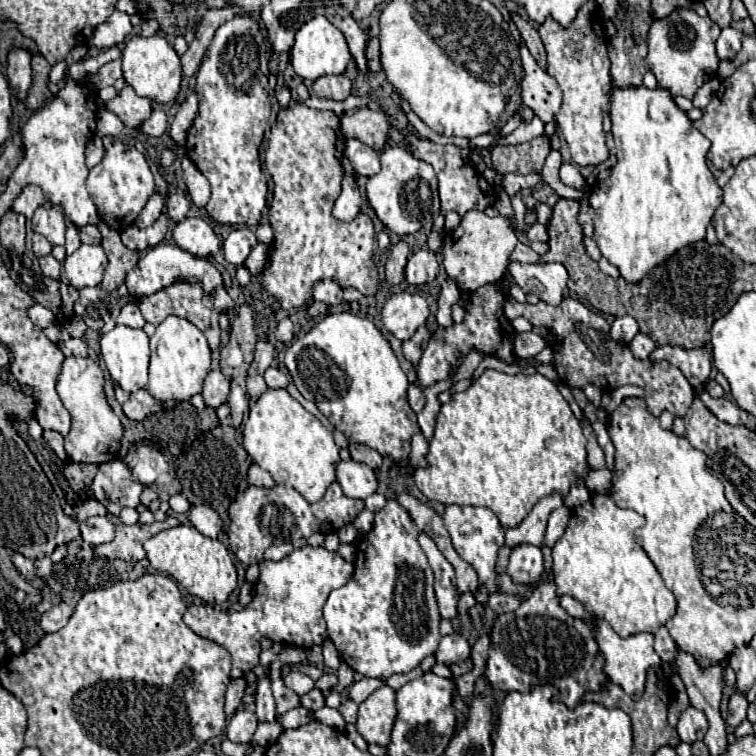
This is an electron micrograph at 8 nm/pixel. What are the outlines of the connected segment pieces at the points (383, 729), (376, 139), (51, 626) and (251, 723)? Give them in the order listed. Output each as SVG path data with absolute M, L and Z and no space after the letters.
M387 684L375 690L363 704L359 704L357 732L367 740L387 746L395 722L395 690Z
M361 108L353 114L341 114L341 132L345 138L357 138L363 144L371 146L375 152L381 152L387 142L387 114Z
M61 602L61 604L53 606L49 612L45 612L45 614L41 616L41 628L43 628L47 634L59 632L59 630L67 624L67 620L69 620L71 614L73 614L73 608L71 608L69 604Z
M239 708L235 712L235 716L231 718L231 722L227 724L227 730L225 730L225 736L235 742L235 744L247 744L249 738L253 738L253 732L257 728L257 718L253 712L245 710L245 708Z

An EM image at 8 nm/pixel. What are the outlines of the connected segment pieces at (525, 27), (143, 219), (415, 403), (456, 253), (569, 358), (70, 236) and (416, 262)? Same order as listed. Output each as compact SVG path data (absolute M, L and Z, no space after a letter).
M511 12L511 20L515 22L517 30L521 32L521 38L523 38L525 46L529 48L531 56L535 58L535 62L537 62L541 68L545 68L545 56L547 56L547 54L545 54L545 48L543 48L543 44L541 44L541 38L539 38L535 26L533 26L531 22L523 20L517 12Z
M155 192L155 194L147 200L145 208L143 208L141 214L139 214L141 226L151 226L151 224L159 218L159 214L163 212L163 206L165 206L165 194Z
M417 384L409 386L409 406L413 412L421 412L425 406L425 394Z
M471 210L463 216L461 224L445 234L443 238L443 266L447 270L447 276L455 280L461 290L475 292L479 286L497 282L509 264L509 256L517 244L515 232L507 226L503 216L489 218L485 212Z
M511 296L505 298L505 316L515 320L517 316L527 318L533 326L545 326L555 336L555 370L559 380L569 388L585 388L587 384L597 384L603 388L619 388L623 384L637 384L645 390L645 402L653 416L659 416L663 410L669 410L673 416L685 416L691 406L695 392L679 368L661 360L637 360L625 344L619 344L609 336L609 322L583 306L577 298L565 296L559 306L547 302L539 304L519 304Z
M67 222L66 255L71 255L79 246L81 246L81 242L79 242L79 228L73 222Z
M419 250L413 256L409 256L407 260L407 268L405 268L405 280L409 284L427 284L433 282L439 274L439 262L437 262L437 254L431 250Z

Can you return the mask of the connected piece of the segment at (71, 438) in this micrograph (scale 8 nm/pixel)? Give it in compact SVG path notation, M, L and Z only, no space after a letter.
M91 356L85 358L65 358L59 382L57 382L57 394L63 402L63 406L71 414L71 430L65 436L65 452L71 462L83 462L83 464L103 464L111 462L119 454L119 442L123 438L123 426L121 420L115 416L111 406L107 404L105 392L103 392L103 370L99 362Z

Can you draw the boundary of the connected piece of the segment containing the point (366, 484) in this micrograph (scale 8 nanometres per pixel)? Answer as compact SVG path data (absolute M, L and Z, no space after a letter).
M339 460L335 466L337 484L341 486L347 498L367 498L377 490L375 470L363 462L355 460Z

